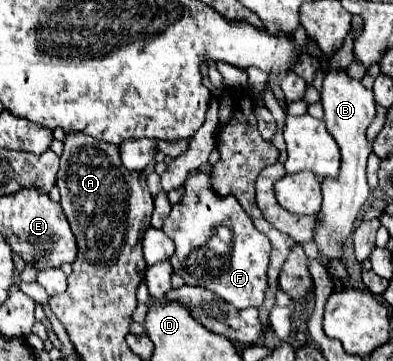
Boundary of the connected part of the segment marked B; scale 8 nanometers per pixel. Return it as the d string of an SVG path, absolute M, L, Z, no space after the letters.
M343 70L329 72L325 76L323 90L321 90L321 104L325 110L327 130L333 134L333 138L337 140L339 150L341 150L341 172L339 172L337 180L333 180L333 182L325 180L321 186L323 206L319 212L319 226L317 226L315 242L321 248L325 258L341 258L341 254L343 254L341 246L353 228L359 208L365 204L365 200L371 192L367 186L367 178L365 178L367 156L371 152L371 146L365 140L365 128L377 116L377 108L373 102L373 92L363 88L363 84L359 80L351 80Z

